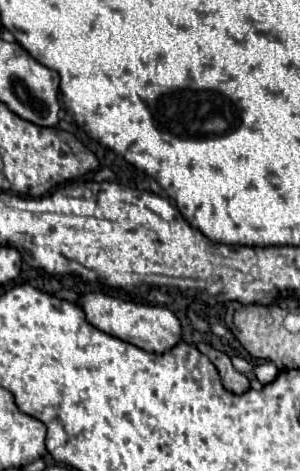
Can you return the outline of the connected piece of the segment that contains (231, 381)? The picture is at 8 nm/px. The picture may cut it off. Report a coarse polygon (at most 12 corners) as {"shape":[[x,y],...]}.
{"shape":[[208,344],[197,348],[214,362],[222,384],[234,394],[244,394],[250,382],[234,370],[230,358]]}

